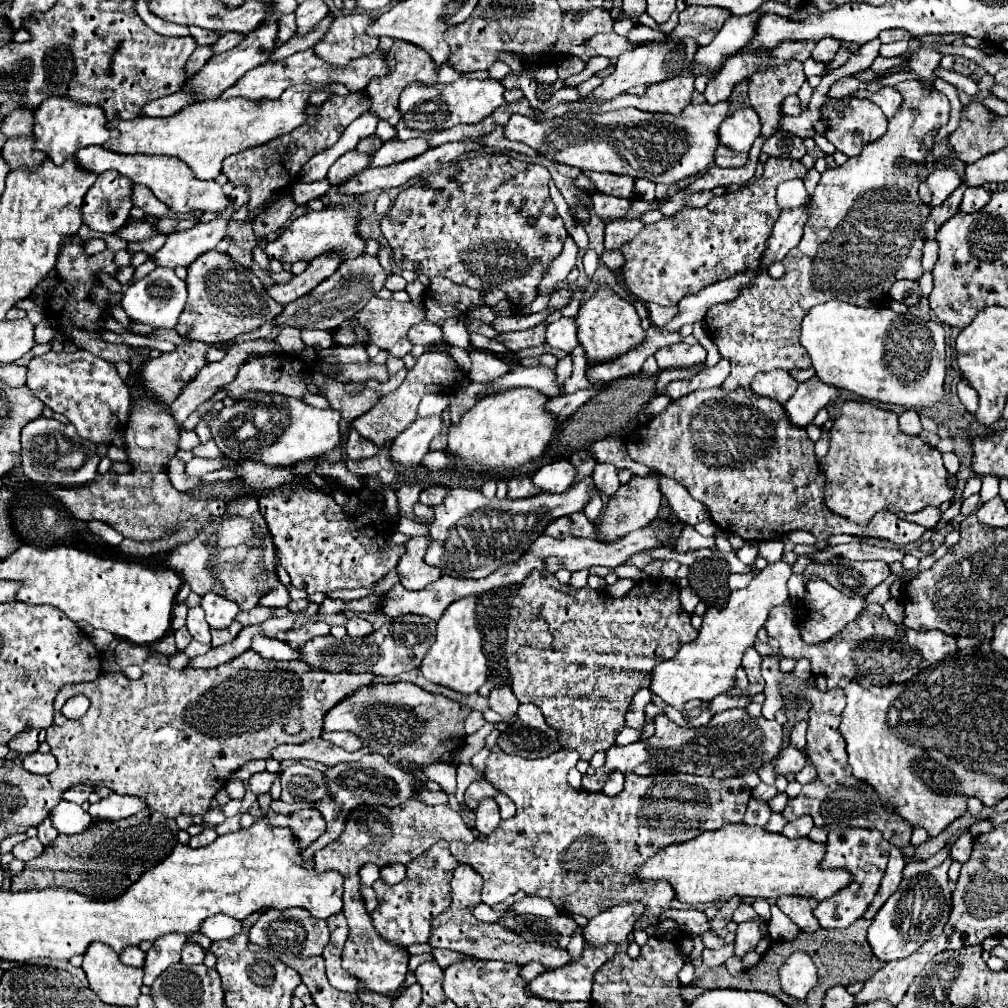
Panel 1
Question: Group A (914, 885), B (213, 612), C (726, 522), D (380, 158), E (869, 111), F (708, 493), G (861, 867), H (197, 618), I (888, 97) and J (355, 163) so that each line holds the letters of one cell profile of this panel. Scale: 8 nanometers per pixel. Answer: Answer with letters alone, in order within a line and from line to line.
A
B
C F
D
E
G
H
I
J

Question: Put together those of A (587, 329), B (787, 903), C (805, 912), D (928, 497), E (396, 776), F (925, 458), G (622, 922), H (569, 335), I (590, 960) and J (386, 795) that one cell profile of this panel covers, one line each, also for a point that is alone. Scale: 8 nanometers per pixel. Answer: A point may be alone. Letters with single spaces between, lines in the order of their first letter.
A
B C
D F
E J
G
H
I

